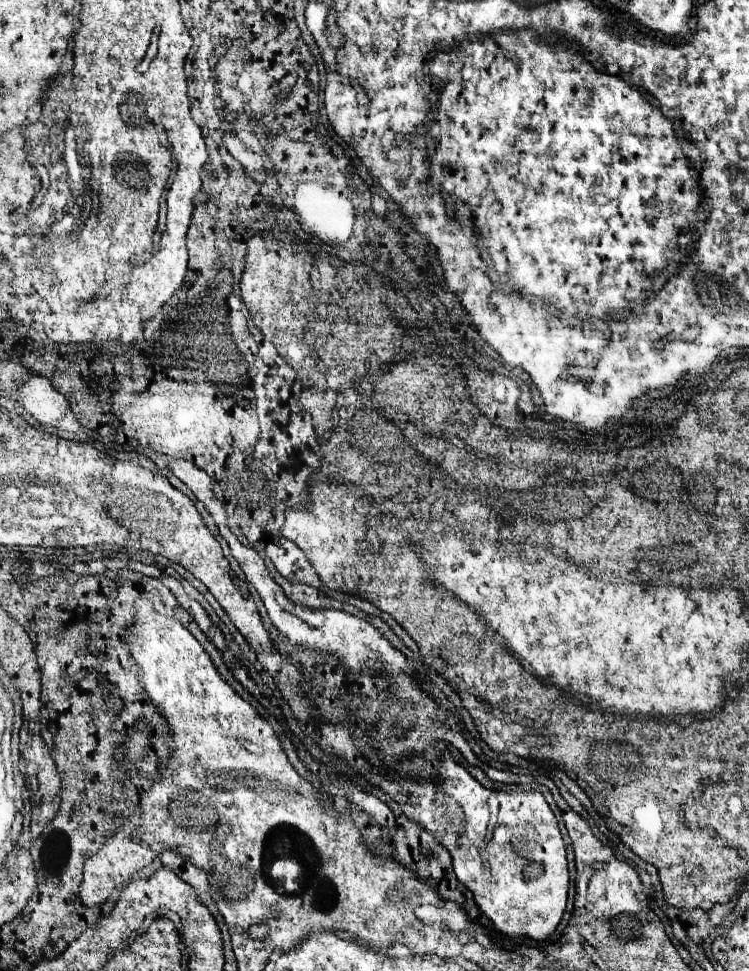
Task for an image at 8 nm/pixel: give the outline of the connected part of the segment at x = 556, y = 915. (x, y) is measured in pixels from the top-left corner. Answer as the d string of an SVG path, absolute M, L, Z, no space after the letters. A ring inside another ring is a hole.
M449 755L443 757L441 761L441 769L439 769L439 781L433 783L433 781L411 781L411 779L401 779L401 781L409 781L409 785L401 785L401 807L403 807L403 813L411 819L411 821L417 821L421 823L423 829L427 829L429 833L433 833L437 837L437 841L441 845L445 845L445 849L451 853L453 857L453 863L455 863L455 873L457 873L457 879L473 893L475 897L475 903L479 907L479 911L493 923L493 927L511 937L511 939L517 939L517 937L529 937L529 939L535 939L535 941L545 941L559 925L563 913L565 913L565 903L567 903L567 889L569 889L569 873L567 873L567 857L565 857L565 843L563 843L563 837L559 833L559 825L557 825L557 819L549 807L549 803L545 801L545 797L539 793L539 791L523 791L523 793L509 793L509 855L495 855L493 851L489 853L489 843L485 843L485 829L487 829L487 823L489 823L489 805L487 805L487 797L489 797L489 789L483 789L461 765L457 765Z

